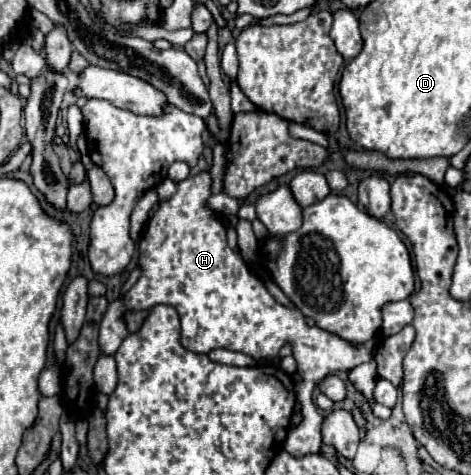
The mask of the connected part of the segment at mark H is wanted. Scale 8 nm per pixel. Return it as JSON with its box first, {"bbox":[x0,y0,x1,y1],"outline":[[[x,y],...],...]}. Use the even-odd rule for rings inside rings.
{"bbox":[99,172,379,456],"outline":[[[201,172],[197,176],[189,176],[187,180],[179,182],[177,192],[169,200],[159,202],[159,210],[151,216],[147,230],[145,230],[143,238],[139,240],[139,266],[143,272],[141,272],[139,280],[135,282],[135,286],[123,298],[117,298],[109,304],[109,308],[101,320],[101,328],[99,328],[101,352],[115,354],[117,348],[121,346],[123,338],[129,336],[127,328],[123,326],[125,312],[147,310],[147,308],[153,308],[155,304],[171,304],[179,312],[181,344],[197,354],[207,354],[215,348],[227,348],[227,350],[235,350],[235,352],[243,352],[247,356],[253,356],[253,360],[257,360],[257,362],[277,360],[281,346],[285,342],[291,342],[293,356],[297,360],[297,370],[301,374],[301,382],[297,384],[297,400],[303,404],[303,408],[301,408],[303,420],[289,432],[287,442],[285,442],[285,450],[291,456],[321,454],[321,444],[323,444],[321,420],[323,420],[323,416],[319,414],[319,410],[311,402],[311,394],[315,390],[315,384],[333,372],[351,370],[363,362],[369,362],[375,356],[379,342],[377,342],[377,338],[371,338],[365,344],[355,346],[355,344],[339,338],[337,334],[323,330],[323,328],[307,326],[305,316],[297,308],[285,308],[283,304],[279,304],[269,294],[265,284],[255,274],[251,274],[251,270],[247,268],[241,254],[229,248],[225,224],[221,222],[221,218],[213,210],[209,210],[205,206],[209,196],[211,196],[211,178],[209,178],[209,172]]]}

